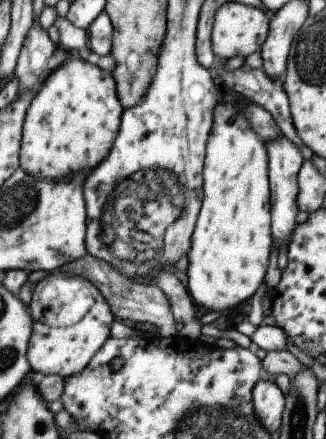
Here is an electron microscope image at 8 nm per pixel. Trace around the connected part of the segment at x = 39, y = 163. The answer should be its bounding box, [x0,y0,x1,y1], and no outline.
[19,58,124,180]

